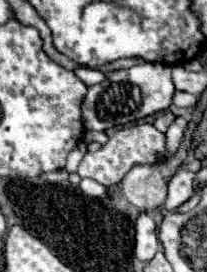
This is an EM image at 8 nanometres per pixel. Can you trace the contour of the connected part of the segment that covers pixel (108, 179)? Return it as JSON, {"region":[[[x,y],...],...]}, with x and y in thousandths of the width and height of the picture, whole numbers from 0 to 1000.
{"region":[[[671,449],[643,463],[604,463],[575,485],[556,485],[527,522],[469,551],[469,559],[420,559],[382,603],[372,640],[391,654],[449,654],[498,684],[556,684],[594,662],[594,647],[662,603],[768,603],[807,588],[807,515],[797,493],[739,471],[739,456]]]}

